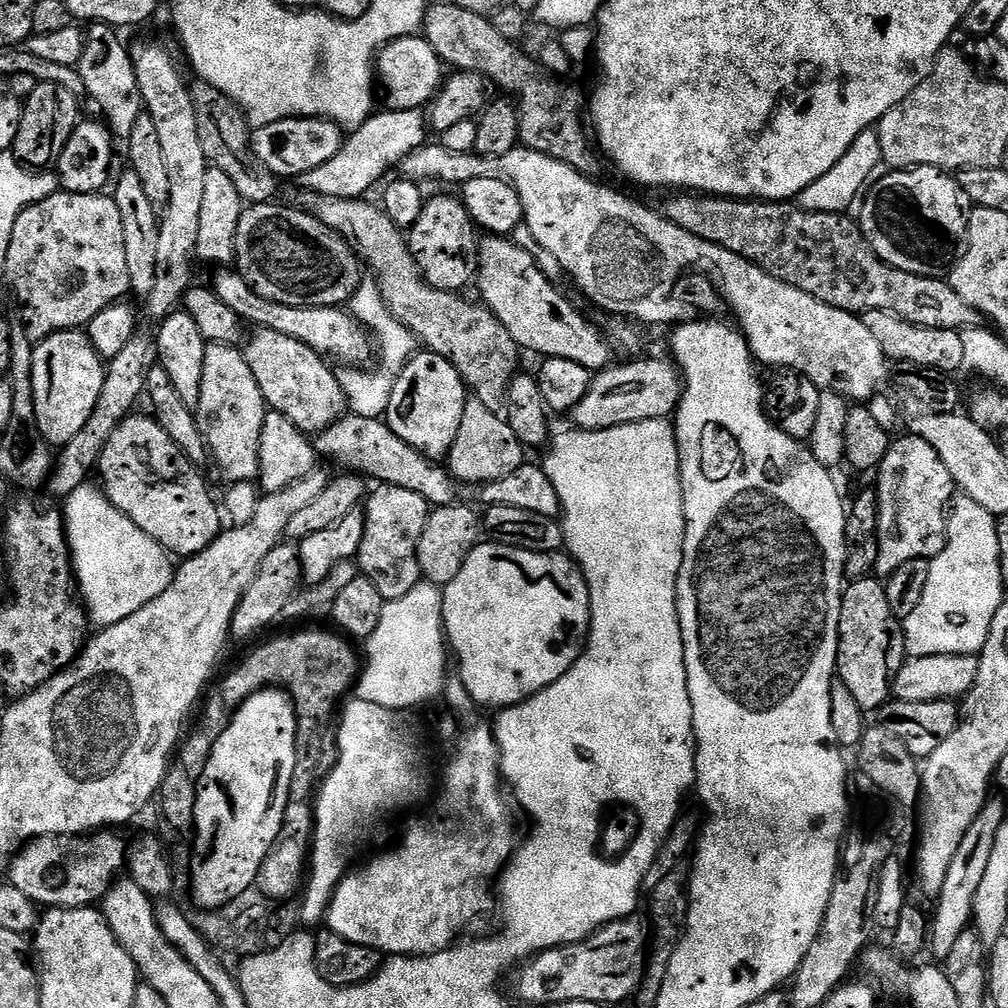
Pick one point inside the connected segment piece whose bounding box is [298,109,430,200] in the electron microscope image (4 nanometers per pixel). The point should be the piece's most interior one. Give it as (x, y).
(383, 142)

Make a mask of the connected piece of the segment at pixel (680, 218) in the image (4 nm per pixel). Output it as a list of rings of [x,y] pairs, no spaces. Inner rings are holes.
[[[672,194],[669,196],[672,197],[665,202],[664,208],[662,207],[662,214],[667,220],[674,222],[674,226],[682,226],[682,230],[690,230],[690,234],[694,234],[706,242],[714,242],[714,246],[722,246],[726,250],[730,250],[734,254],[746,258],[751,264],[758,266],[758,270],[766,270],[766,274],[770,274],[770,278],[778,278],[778,282],[786,282],[786,286],[794,286],[798,290],[802,290],[806,294],[818,298],[823,304],[829,304],[838,310],[846,310],[853,314],[863,314],[870,310],[893,312],[895,316],[902,318],[906,322],[910,322],[914,326],[930,326],[938,330],[954,330],[955,332],[960,332],[969,328],[981,327],[982,317],[980,312],[974,310],[974,306],[966,306],[966,302],[962,302],[958,290],[951,288],[948,285],[947,279],[938,276],[910,274],[906,270],[898,270],[894,266],[887,264],[882,258],[878,258],[878,254],[870,246],[868,239],[864,237],[864,231],[860,228],[859,223],[853,217],[851,220],[851,215],[838,212],[811,212],[810,210],[797,206],[795,203],[781,202],[779,200],[734,200],[731,196],[705,196],[703,194]]]

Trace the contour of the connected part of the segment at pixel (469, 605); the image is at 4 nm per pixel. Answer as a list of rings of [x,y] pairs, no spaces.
[[[481,542],[481,543],[479,543],[479,544],[477,544],[477,545],[476,545],[476,549],[475,549],[475,550],[474,550],[474,551],[473,551],[473,552],[471,552],[471,553],[470,553],[470,555],[469,555],[469,556],[468,556],[468,557],[467,557],[467,558],[466,558],[466,562],[465,562],[465,563],[464,563],[464,565],[463,565],[463,566],[462,566],[462,570],[458,570],[458,578],[454,578],[454,579],[453,579],[453,580],[451,580],[451,581],[450,581],[450,582],[449,582],[449,584],[448,584],[448,585],[446,585],[446,587],[445,587],[445,588],[444,588],[444,589],[443,589],[443,593],[444,593],[444,631],[445,631],[445,633],[446,633],[446,640],[447,640],[447,643],[448,643],[448,644],[449,644],[449,645],[450,645],[450,648],[451,648],[451,651],[452,651],[452,652],[453,652],[453,653],[454,653],[454,656],[455,656],[455,652],[454,652],[454,651],[456,651],[456,656],[457,656],[457,658],[458,658],[458,659],[460,659],[460,672],[458,672],[458,679],[459,679],[459,680],[460,680],[460,681],[462,681],[462,682],[463,682],[463,683],[464,683],[464,685],[465,685],[465,686],[466,686],[466,690],[467,690],[467,691],[468,691],[468,693],[470,693],[470,695],[472,695],[472,699],[473,699],[473,701],[475,701],[475,703],[476,703],[476,704],[477,704],[477,705],[480,705],[480,704],[485,704],[485,706],[486,706],[486,707],[488,707],[488,708],[496,708],[496,709],[495,709],[495,710],[503,710],[503,709],[505,709],[505,708],[513,708],[513,707],[514,707],[514,706],[515,706],[515,705],[516,705],[516,704],[521,704],[521,703],[522,703],[522,701],[523,701],[523,700],[529,700],[529,699],[530,699],[530,697],[531,697],[531,696],[533,696],[533,695],[534,695],[534,694],[538,694],[538,693],[539,693],[539,692],[541,692],[541,691],[542,691],[542,690],[546,690],[546,686],[550,686],[550,685],[551,685],[551,684],[553,684],[553,683],[554,683],[554,682],[558,682],[558,678],[562,678],[562,674],[566,674],[566,673],[567,673],[567,672],[568,672],[568,671],[569,671],[569,670],[571,670],[571,668],[572,668],[572,667],[573,667],[573,666],[574,666],[574,662],[575,662],[575,661],[576,661],[576,660],[577,660],[577,659],[578,659],[578,658],[579,658],[579,657],[580,657],[580,654],[581,654],[581,652],[583,652],[583,651],[584,651],[584,649],[585,649],[585,647],[586,647],[586,645],[587,645],[587,642],[588,642],[588,627],[589,627],[589,626],[591,626],[591,624],[592,624],[592,603],[591,603],[591,602],[590,602],[590,590],[589,590],[589,589],[588,589],[588,583],[587,583],[587,582],[586,582],[586,578],[585,578],[585,577],[584,577],[584,571],[582,571],[582,570],[581,570],[581,569],[580,569],[580,566],[579,566],[579,564],[577,564],[577,563],[576,563],[576,561],[575,561],[575,560],[573,560],[573,559],[572,559],[572,557],[571,557],[571,556],[569,556],[569,555],[567,555],[567,554],[565,554],[565,553],[564,553],[564,552],[563,552],[563,551],[558,551],[558,552],[531,552],[531,551],[530,551],[530,550],[526,550],[526,549],[525,549],[525,548],[515,548],[515,547],[514,547],[514,546],[510,546],[510,545],[509,545],[509,544],[498,544],[498,543],[495,543],[495,542]]]

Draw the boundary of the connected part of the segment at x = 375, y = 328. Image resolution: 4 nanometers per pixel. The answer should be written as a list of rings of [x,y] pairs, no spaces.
[[[361,283],[360,289],[351,298],[350,311],[374,337],[378,345],[378,356],[384,359],[384,368],[378,369],[377,372],[364,372],[368,370],[360,366],[344,366],[341,367],[342,370],[339,369],[338,375],[344,397],[348,399],[349,409],[362,418],[379,420],[388,411],[392,385],[417,351],[418,341],[413,332],[388,309],[388,303],[380,295],[379,283],[371,283]]]

